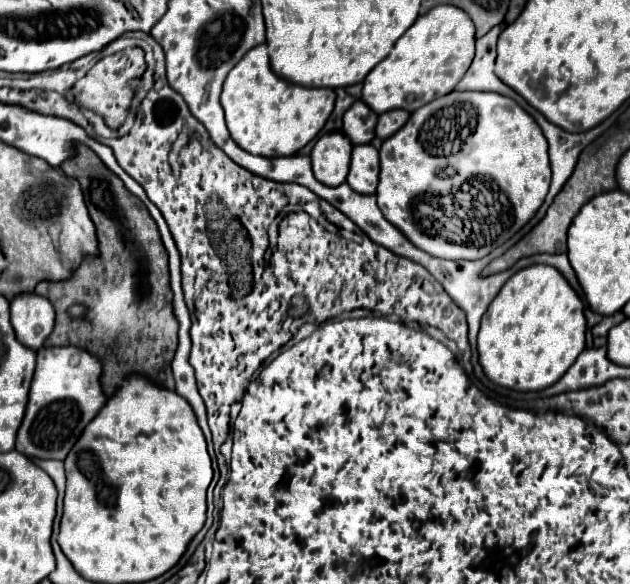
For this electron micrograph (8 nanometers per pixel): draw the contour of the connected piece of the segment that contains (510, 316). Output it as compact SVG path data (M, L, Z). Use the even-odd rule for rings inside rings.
M534 264L516 272L498 292L498 296L488 306L482 316L482 326L478 332L478 352L480 364L486 376L504 388L520 392L536 392L552 386L562 378L562 374L574 364L578 354L586 344L586 316L584 304L568 280L548 264Z

